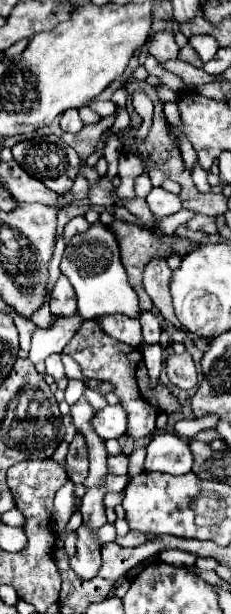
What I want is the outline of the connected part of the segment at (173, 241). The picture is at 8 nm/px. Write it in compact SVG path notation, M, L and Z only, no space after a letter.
M113 221L111 225L107 225L107 229L111 229L111 233L119 243L121 263L127 271L131 287L139 295L141 311L151 311L153 301L149 299L149 295L141 285L141 273L143 273L145 261L149 261L149 257L165 257L169 251L177 251L179 255L185 255L191 243L179 235L157 237L151 231L145 231L125 221Z

